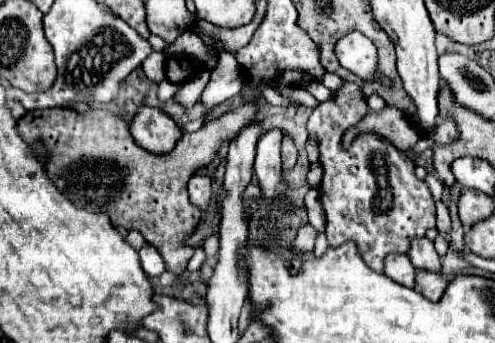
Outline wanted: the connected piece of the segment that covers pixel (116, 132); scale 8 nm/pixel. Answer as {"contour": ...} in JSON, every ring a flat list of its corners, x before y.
{"contour":[[243,103,235,111,207,121,199,131,185,133,167,155,153,155,141,149,131,137,127,123,107,109,91,113,63,107,27,111,17,121,17,129,27,143,41,141,47,145,47,157,43,159,45,173,75,207,107,213,113,227,137,229,161,253,169,271,181,275,193,251,177,249,195,233,201,219,201,211,189,201,187,181,219,155,225,141,233,141,247,125,253,125,257,121,255,115,257,105]]}

